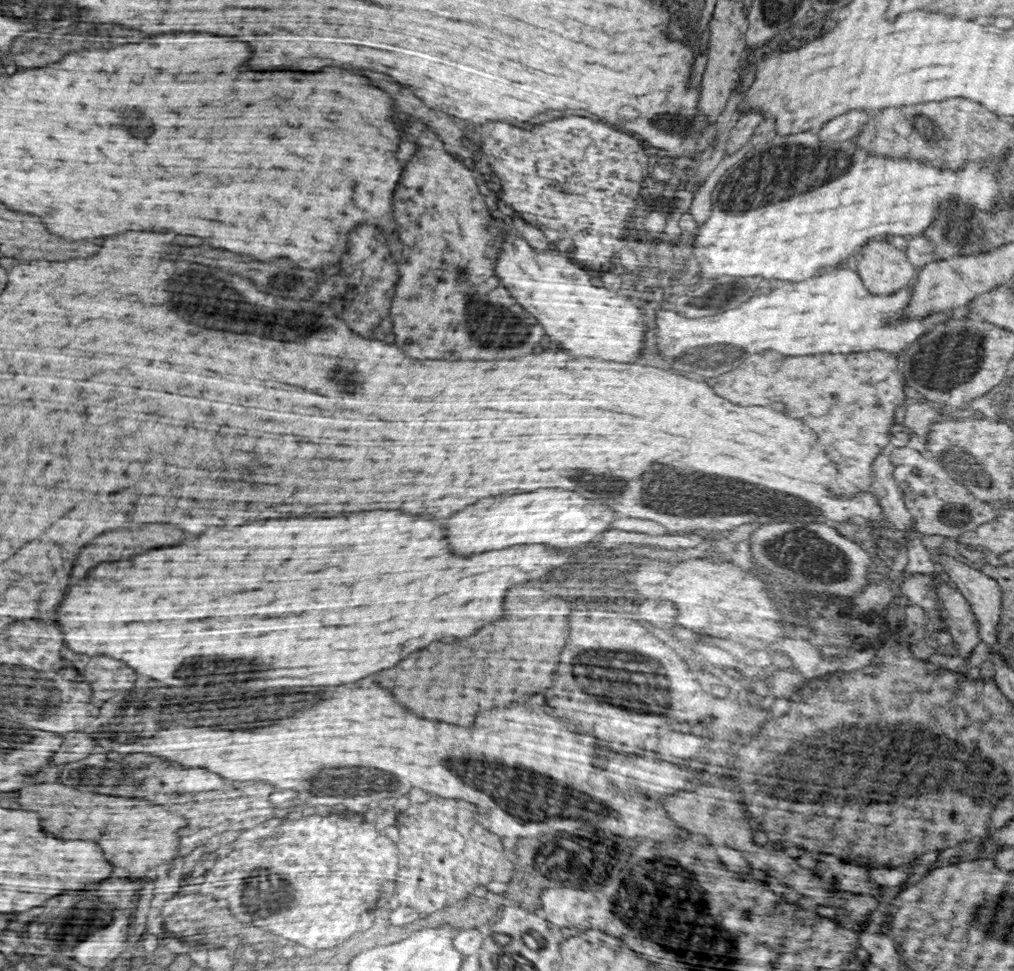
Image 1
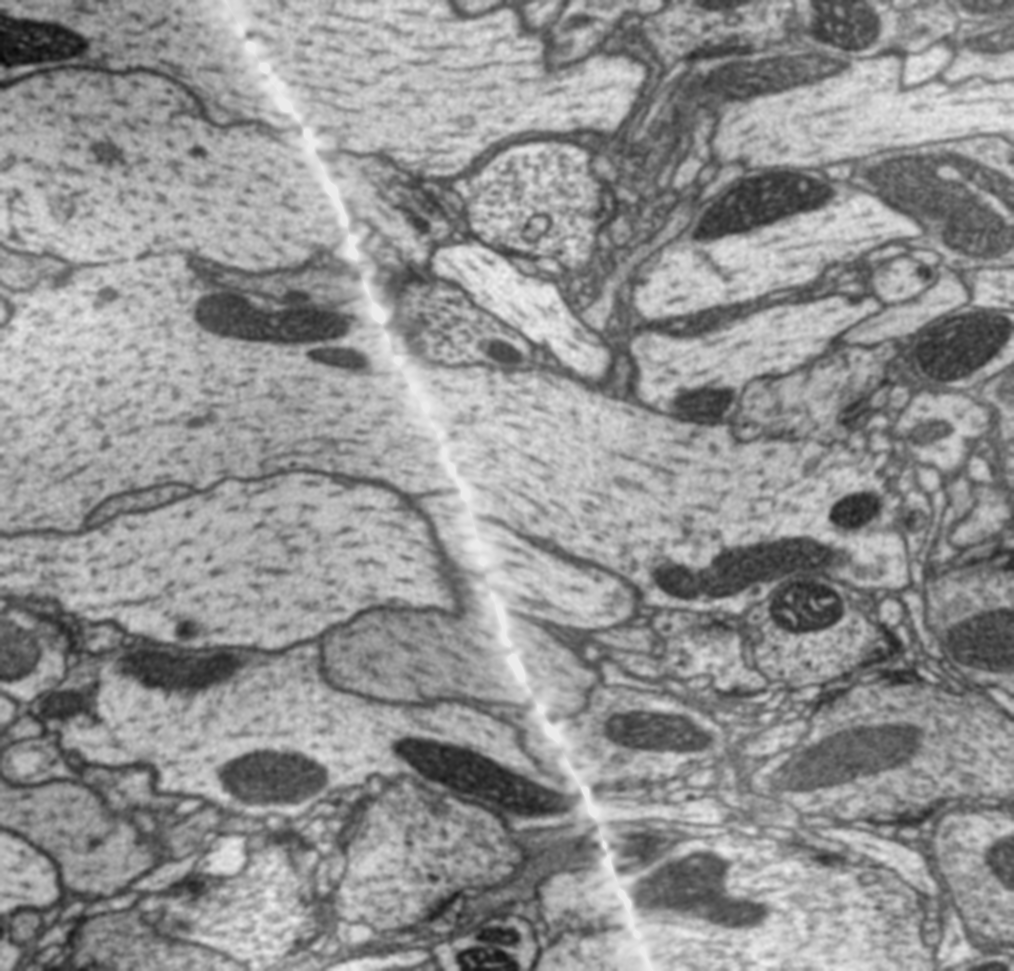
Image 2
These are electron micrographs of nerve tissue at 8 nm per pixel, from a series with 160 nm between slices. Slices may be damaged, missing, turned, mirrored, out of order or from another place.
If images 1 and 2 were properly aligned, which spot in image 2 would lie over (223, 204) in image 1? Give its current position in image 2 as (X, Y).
(220, 238)

